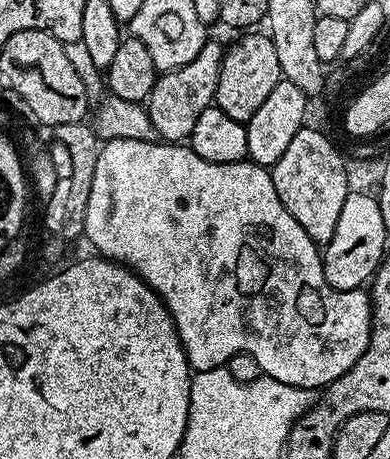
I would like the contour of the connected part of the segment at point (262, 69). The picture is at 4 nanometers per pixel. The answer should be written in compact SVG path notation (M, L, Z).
M259 32L244 33L240 42L226 47L215 89L214 105L219 106L225 116L233 116L233 120L244 124L251 119L253 112L257 112L257 108L261 108L269 92L273 92L283 78L281 64L277 64L277 48L273 48L266 33L255 33Z

